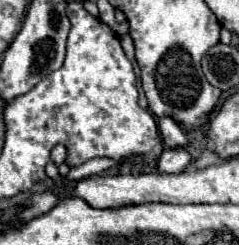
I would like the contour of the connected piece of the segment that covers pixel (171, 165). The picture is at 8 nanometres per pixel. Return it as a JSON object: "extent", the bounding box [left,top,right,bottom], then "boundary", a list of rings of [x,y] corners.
{"extent":[157,148,191,174],"boundary":[[[165,148],[157,168],[165,170],[167,174],[177,174],[177,172],[183,172],[189,162],[191,162],[191,156],[185,148]]]}

